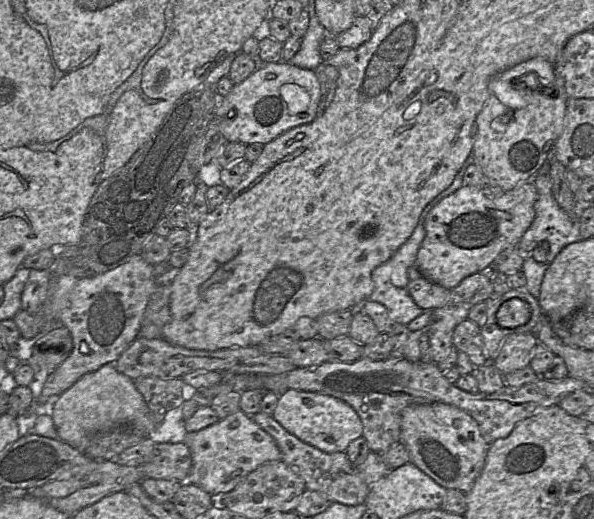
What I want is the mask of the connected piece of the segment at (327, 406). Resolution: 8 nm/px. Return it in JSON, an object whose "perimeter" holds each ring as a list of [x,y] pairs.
{"perimeter":[[[288,389],[278,395],[273,418],[301,441],[323,452],[345,452],[352,441],[362,436],[363,425],[359,415],[349,404],[338,398],[296,389]]]}

